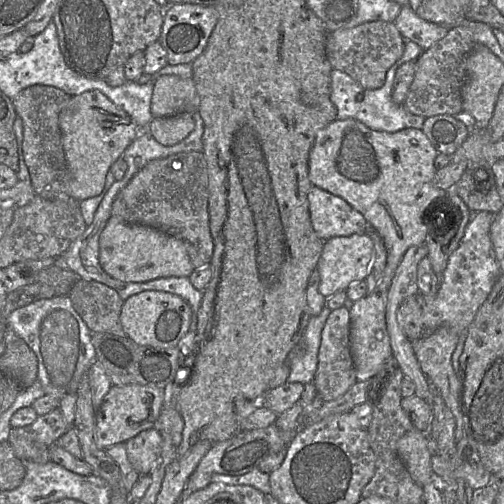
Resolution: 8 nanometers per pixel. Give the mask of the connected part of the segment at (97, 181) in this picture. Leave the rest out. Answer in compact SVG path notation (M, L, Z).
M98 90L72 96L60 112L59 126L66 159L65 193L77 202L102 192L111 166L140 133L129 115Z

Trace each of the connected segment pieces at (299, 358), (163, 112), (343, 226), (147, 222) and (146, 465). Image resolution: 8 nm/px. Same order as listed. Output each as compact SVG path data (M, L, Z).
M325 305L318 315L311 316L301 340L288 353L287 360L291 359L288 383L306 385L312 382L317 370L321 332L330 312Z
M163 75L156 80L151 99L154 118L195 110L198 110L198 94L192 78Z
M312 185L308 202L313 229L323 241L336 236L368 233L370 225L364 216L340 196Z
M201 151L155 159L141 168L116 196L111 214L128 224L150 226L180 239L195 269L210 266L214 243L209 227L208 168Z
M153 427L140 432L125 443L128 460L141 476L151 473L158 459L162 442L161 432Z

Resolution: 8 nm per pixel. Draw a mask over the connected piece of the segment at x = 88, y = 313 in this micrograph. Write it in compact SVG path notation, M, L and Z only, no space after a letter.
M79 278L68 295L73 308L92 333L109 332L126 337L120 320L124 300L115 289Z

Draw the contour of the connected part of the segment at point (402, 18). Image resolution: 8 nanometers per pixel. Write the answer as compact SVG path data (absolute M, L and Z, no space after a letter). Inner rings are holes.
M409 5L401 7L394 23L406 40L415 42L423 51L445 37L449 30L445 26L418 17Z

